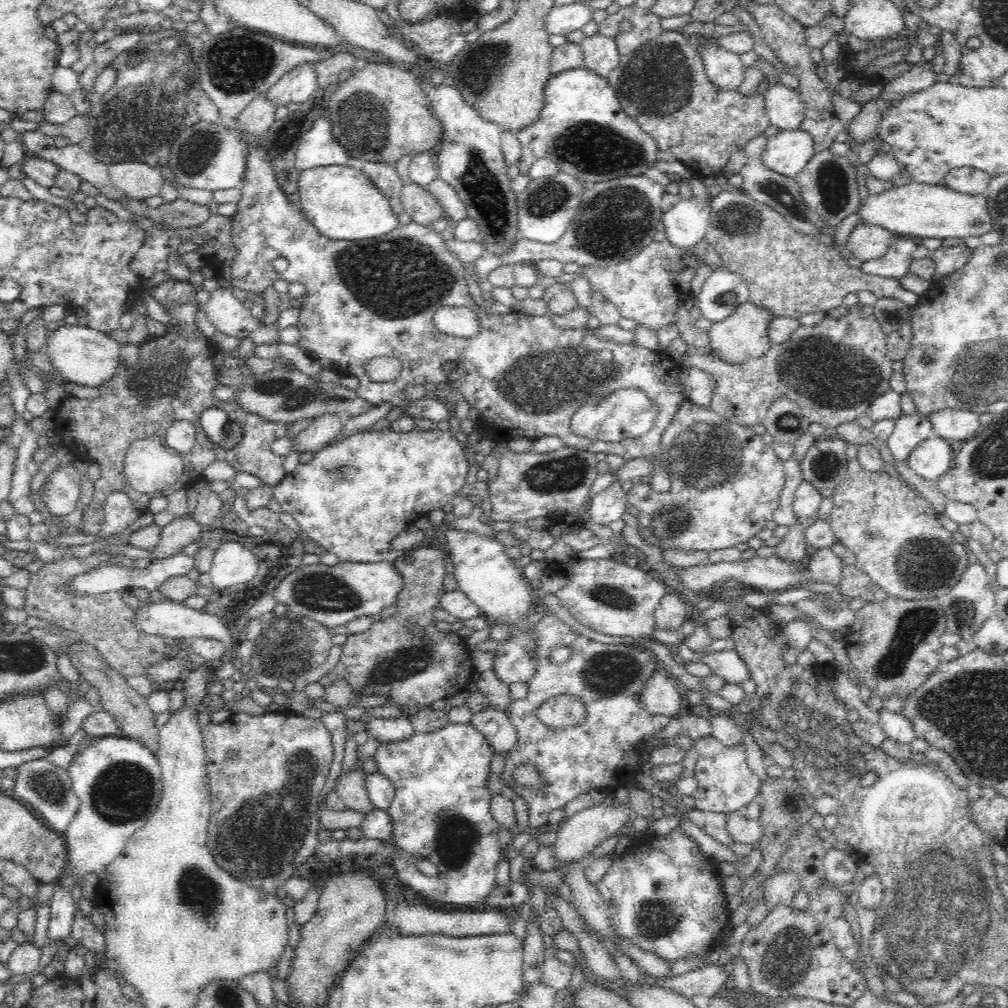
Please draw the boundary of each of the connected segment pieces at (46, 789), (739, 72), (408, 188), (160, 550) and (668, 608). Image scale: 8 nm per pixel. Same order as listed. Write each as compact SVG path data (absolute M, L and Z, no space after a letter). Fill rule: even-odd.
M46 759L31 760L18 766L15 787L10 794L16 801L21 800L21 802L32 804L42 814L42 818L48 822L50 829L59 834L65 831L78 810L78 797L72 788L68 771L57 767Z
M698 35L695 45L710 82L718 86L718 89L737 90L744 78L745 70L740 55L726 50L717 42L717 38L707 35Z
M409 182L401 192L404 212L410 214L412 220L420 224L432 224L444 216L439 202L428 192L427 187L422 187Z
M189 514L186 517L174 519L174 522L163 526L159 545L151 550L160 559L182 552L190 543L201 540L202 532L208 528L198 524Z
M669 591L655 611L656 629L678 631L689 620L690 607L680 594Z

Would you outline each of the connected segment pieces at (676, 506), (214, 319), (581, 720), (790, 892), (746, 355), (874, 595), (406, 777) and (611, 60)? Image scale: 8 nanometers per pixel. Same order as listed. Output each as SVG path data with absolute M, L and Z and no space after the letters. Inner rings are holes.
M688 401L679 408L675 416L669 421L668 427L665 428L661 445L663 452L659 456L659 462L661 467L670 472L672 481L671 489L668 492L659 493L653 490L651 483L635 481L634 486L627 492L629 504L634 506L636 510L640 510L641 517L638 519L638 524L640 524L643 529L639 534L648 542L648 544L658 546L662 551L664 549L675 548L712 552L712 550L722 550L722 548L736 546L739 542L746 543L749 538L754 538L760 530L764 530L766 524L768 524L770 520L773 520L774 512L776 512L776 509L780 504L780 493L782 492L785 483L785 470L783 469L784 460L780 459L780 457L774 453L772 445L770 446L764 443L762 435L751 430L749 427L728 422L719 414L716 414L712 409L708 410Z
M216 289L202 305L209 322L217 328L218 333L244 339L251 336L258 327L256 318L229 289Z
M558 694L542 702L536 717L551 730L570 730L586 724L588 708L581 698Z
M775 874L765 882L761 901L765 903L769 913L777 906L789 906L796 892L798 877L795 874Z
M743 302L737 309L722 322L713 323L707 334L710 337L709 350L716 352L717 358L725 360L730 364L745 363L751 358L760 358L771 347L769 339L769 326L776 317L765 306L760 306L757 302Z
M855 564L843 565L837 586L841 589L842 597L846 597L846 599L862 598L870 603L873 601L881 602L889 598L886 591L877 586L870 579L870 576Z
M469 723L468 726L448 724L444 730L430 734L413 733L397 742L384 742L372 755L376 772L386 777L394 788L394 797L387 811L392 817L393 833L388 843L393 843L407 856L426 856L438 866L440 874L434 878L424 877L406 857L390 860L398 878L412 890L420 892L428 900L472 906L482 902L497 886L497 867L501 861L502 848L498 841L499 824L490 812L490 789L486 779L490 772L490 760L495 754L492 745Z
M597 34L585 37L579 45L583 52L583 66L598 76L608 79L610 73L618 68L622 54L618 52L615 38Z

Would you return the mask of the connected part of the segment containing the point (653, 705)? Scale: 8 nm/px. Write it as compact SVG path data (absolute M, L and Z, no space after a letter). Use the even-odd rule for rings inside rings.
M661 668L642 684L638 693L640 707L651 716L674 717L684 710L682 686Z

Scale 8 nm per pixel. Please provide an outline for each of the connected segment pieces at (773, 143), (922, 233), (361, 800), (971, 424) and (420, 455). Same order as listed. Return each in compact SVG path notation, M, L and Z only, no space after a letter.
M800 128L784 130L768 138L764 163L770 171L794 179L806 170L814 154L816 146L812 135Z
M906 184L892 188L881 195L869 195L859 208L861 220L871 222L896 235L937 240L981 237L995 230L985 194L962 194L944 186Z
M355 768L351 770L341 769L340 776L338 776L333 790L338 793L338 797L340 797L340 800L349 811L356 810L369 813L374 809L368 796L367 776L368 774Z
M944 409L931 414L935 434L950 444L973 439L982 432L979 415L971 410Z
M390 428L382 431L358 432L336 444L315 451L314 459L299 464L275 486L275 500L300 525L301 530L345 562L394 562L390 550L393 538L417 518L438 509L449 509L454 496L466 484L468 459L451 431L421 431L398 433Z

